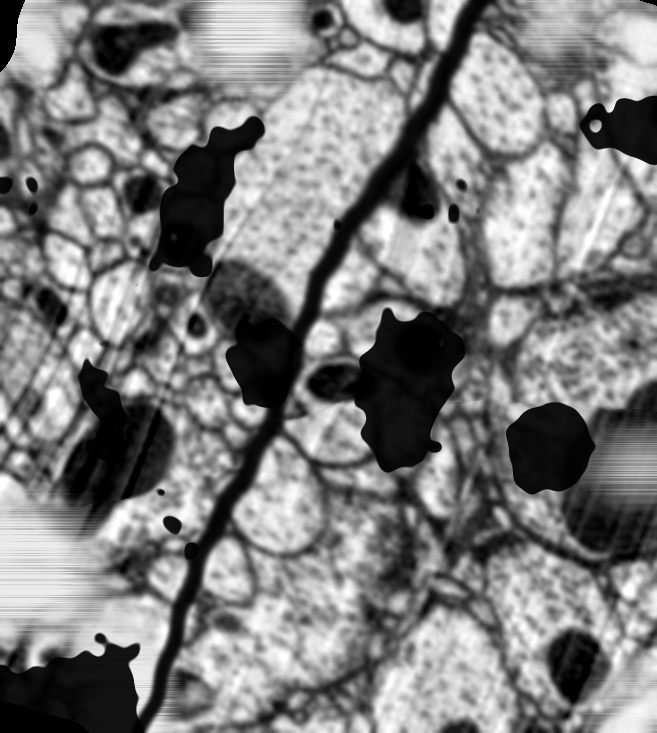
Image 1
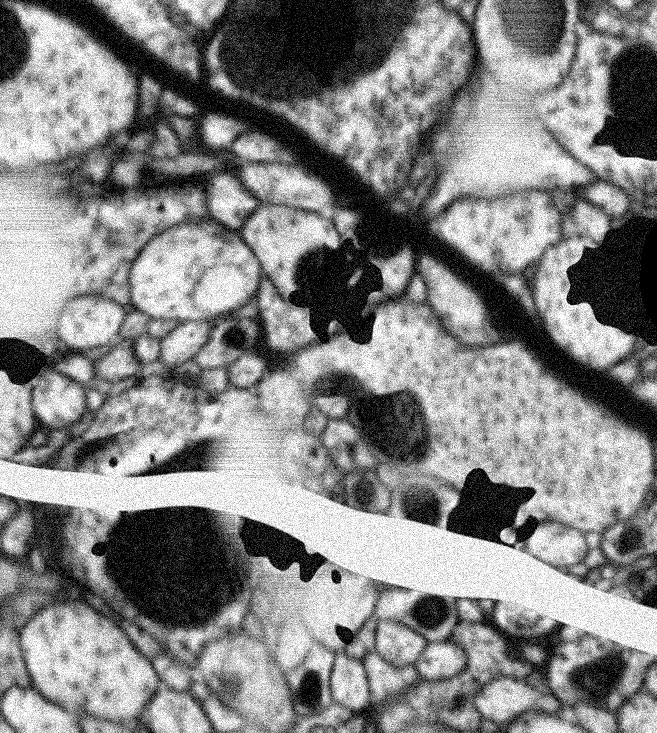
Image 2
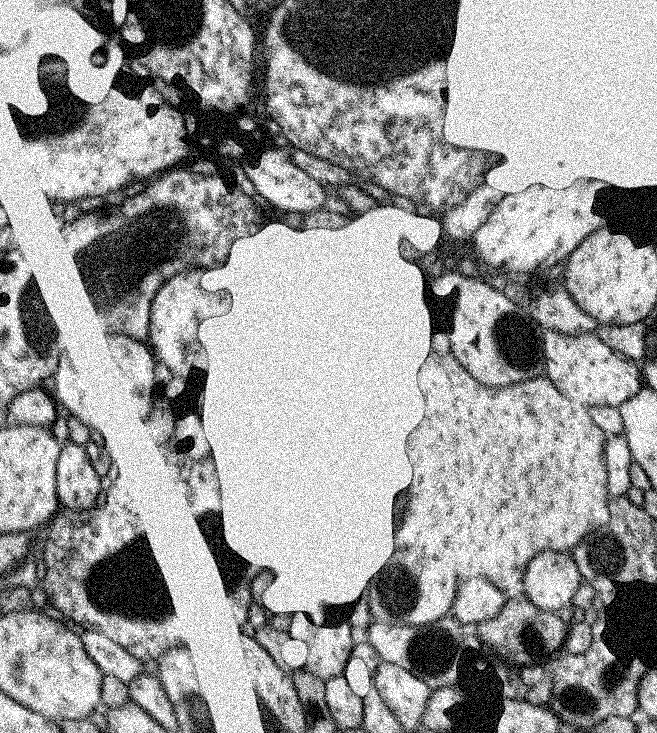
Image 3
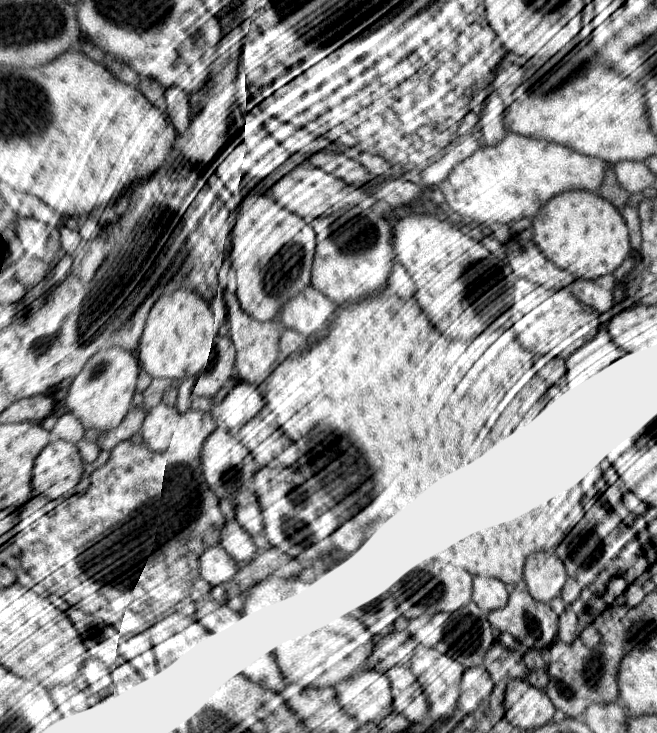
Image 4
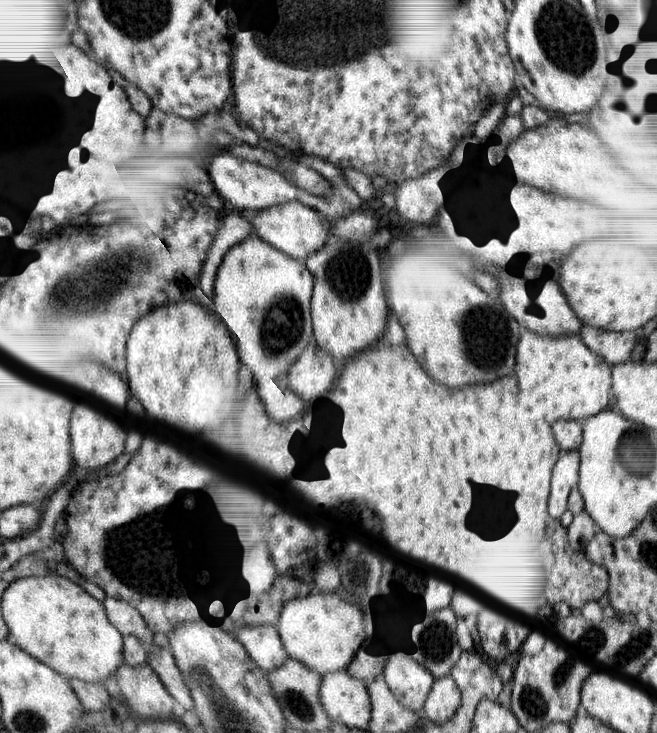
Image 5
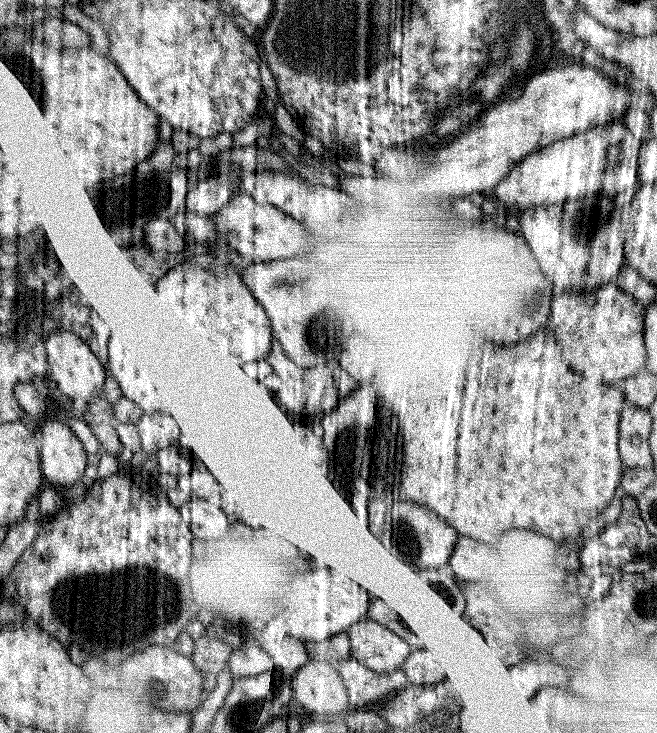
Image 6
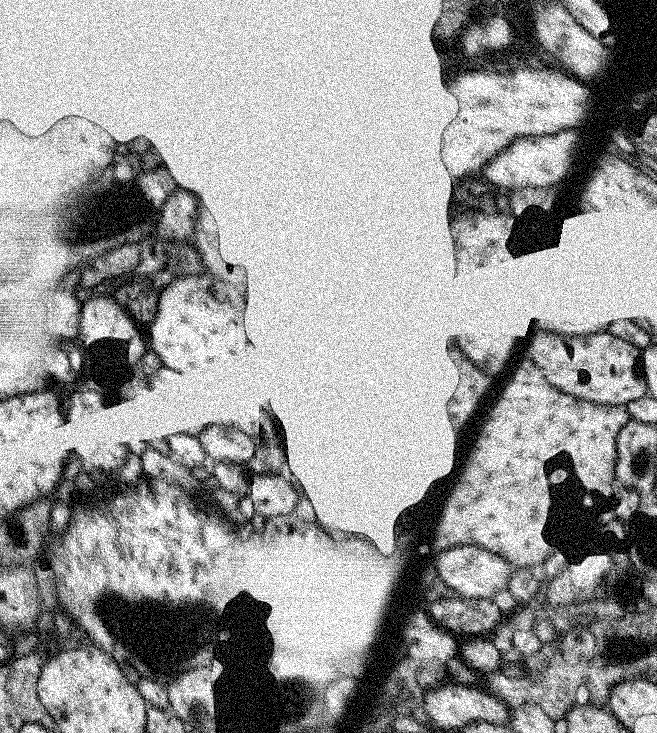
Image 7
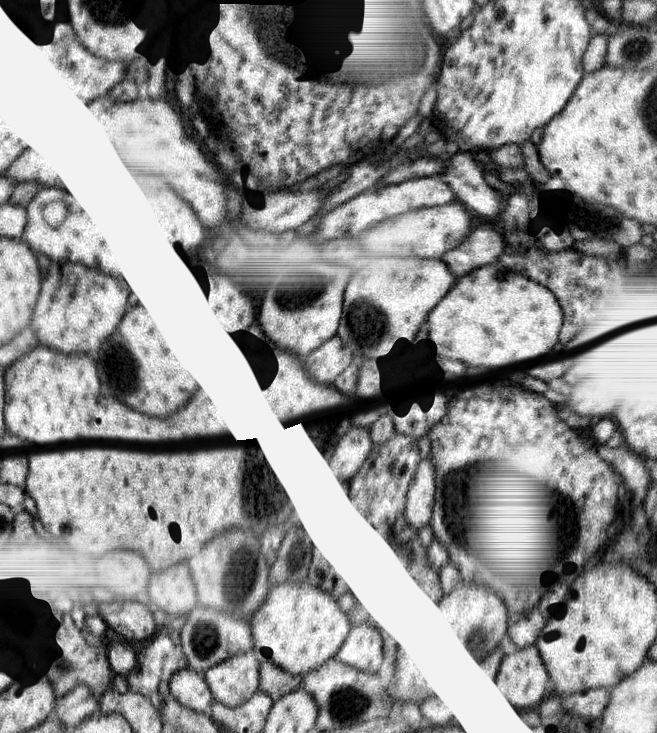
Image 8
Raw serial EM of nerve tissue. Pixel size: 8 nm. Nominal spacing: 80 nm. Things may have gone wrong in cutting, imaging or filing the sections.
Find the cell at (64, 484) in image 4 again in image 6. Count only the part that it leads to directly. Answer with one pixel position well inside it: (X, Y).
(63, 456)

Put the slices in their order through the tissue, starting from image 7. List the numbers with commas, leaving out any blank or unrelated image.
7, 6, 8, 2, 1, 5, 3, 4

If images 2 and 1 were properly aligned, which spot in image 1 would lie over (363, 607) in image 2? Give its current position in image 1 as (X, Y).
(133, 265)

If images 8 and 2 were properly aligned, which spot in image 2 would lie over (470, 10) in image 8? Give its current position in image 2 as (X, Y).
(168, 7)

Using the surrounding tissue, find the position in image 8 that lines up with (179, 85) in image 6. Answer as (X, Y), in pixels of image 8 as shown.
(519, 100)

